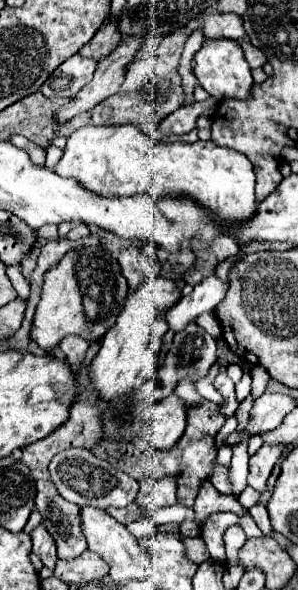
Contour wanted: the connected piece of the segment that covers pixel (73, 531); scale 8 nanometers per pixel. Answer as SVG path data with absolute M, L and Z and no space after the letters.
M49 479L37 481L35 505L43 517L45 529L57 543L59 557L65 561L79 557L87 549L85 537L79 527L79 507L65 501Z

